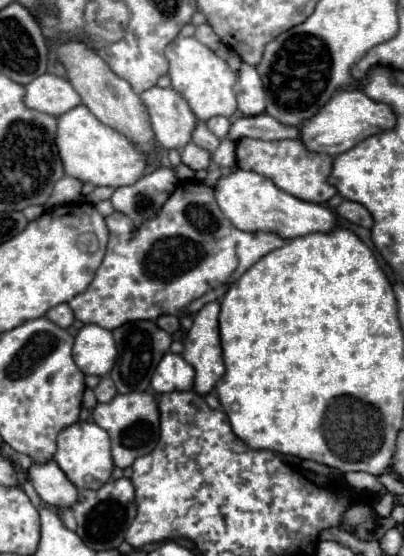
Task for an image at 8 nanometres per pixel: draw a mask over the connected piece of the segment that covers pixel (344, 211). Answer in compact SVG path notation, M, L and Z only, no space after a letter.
M344 200L336 208L336 214L342 216L342 218L346 218L352 224L358 224L358 226L364 226L364 228L372 228L372 216L370 216L370 212L362 204L358 204L358 202Z

